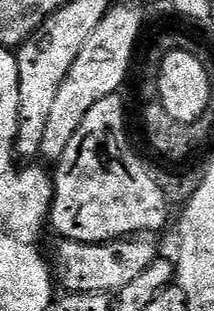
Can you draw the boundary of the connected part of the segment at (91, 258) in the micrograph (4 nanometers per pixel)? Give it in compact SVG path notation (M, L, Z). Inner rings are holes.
M121 239L103 241L100 245L78 243L77 241L57 240L56 254L51 254L50 261L54 266L54 277L61 290L70 293L119 293L126 283L131 283L150 263L158 259L156 249L148 239Z

